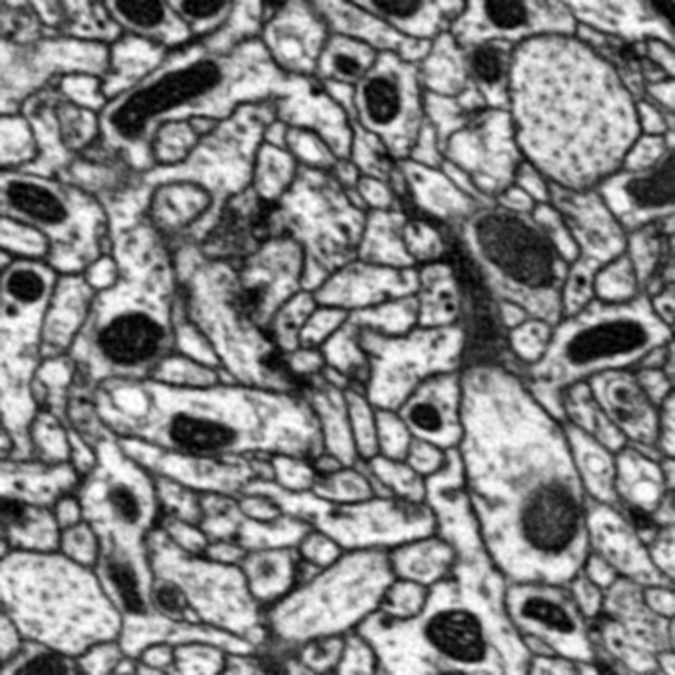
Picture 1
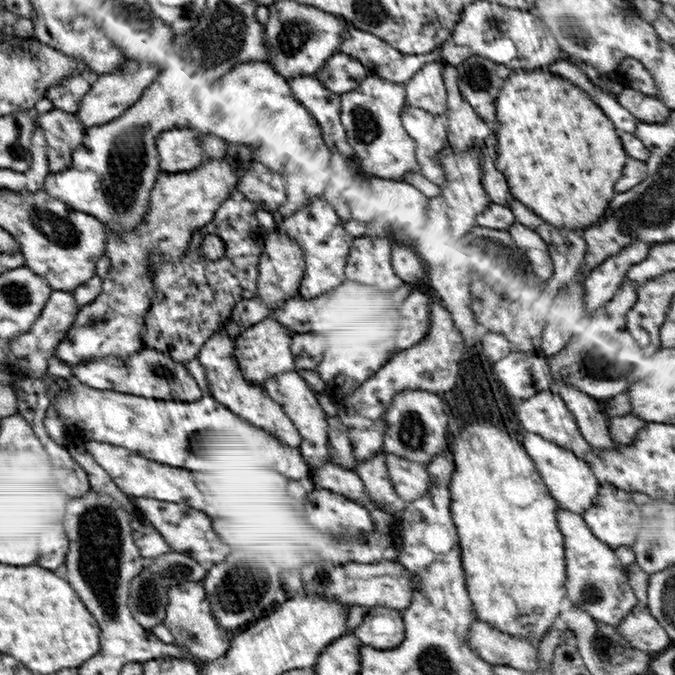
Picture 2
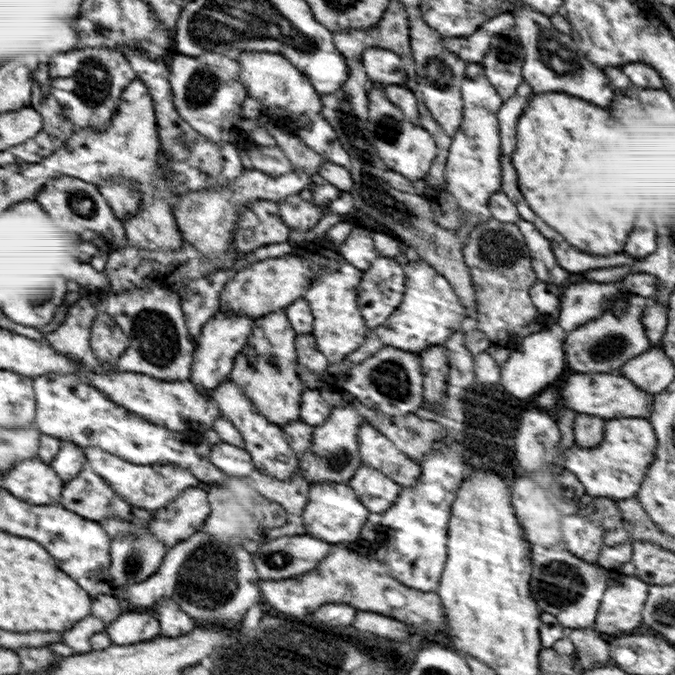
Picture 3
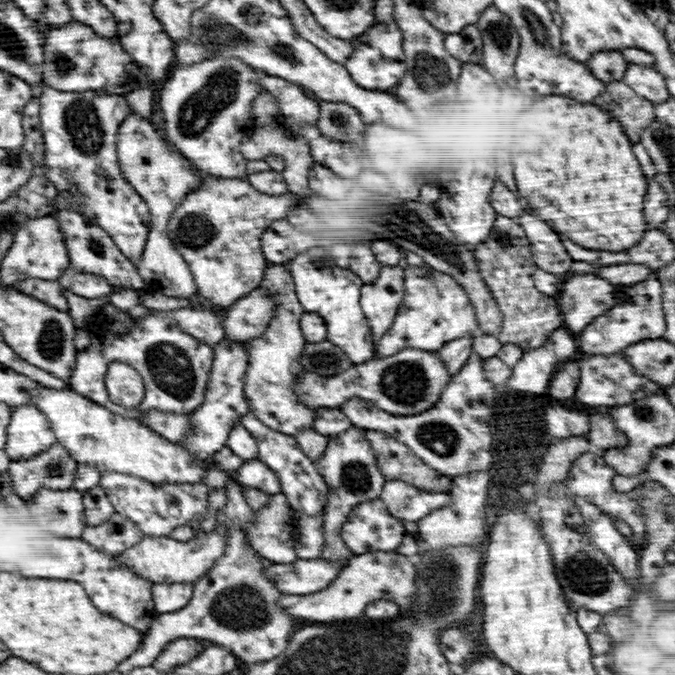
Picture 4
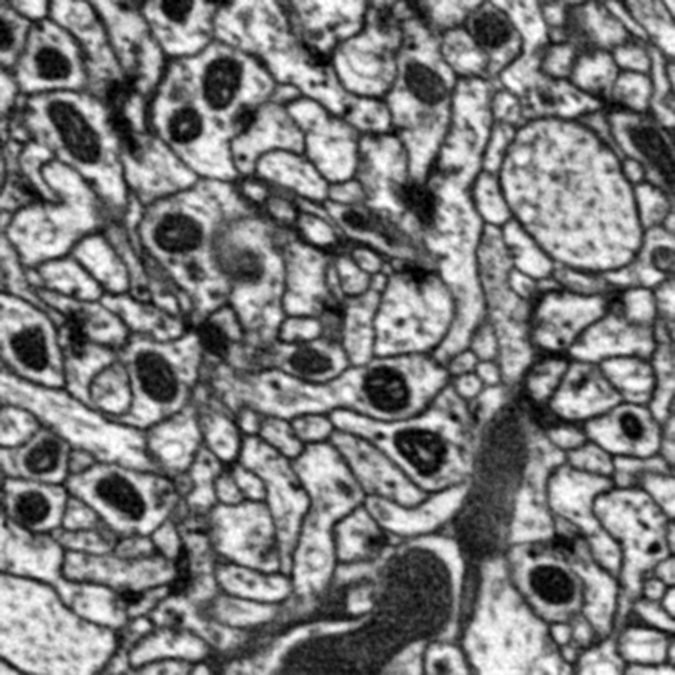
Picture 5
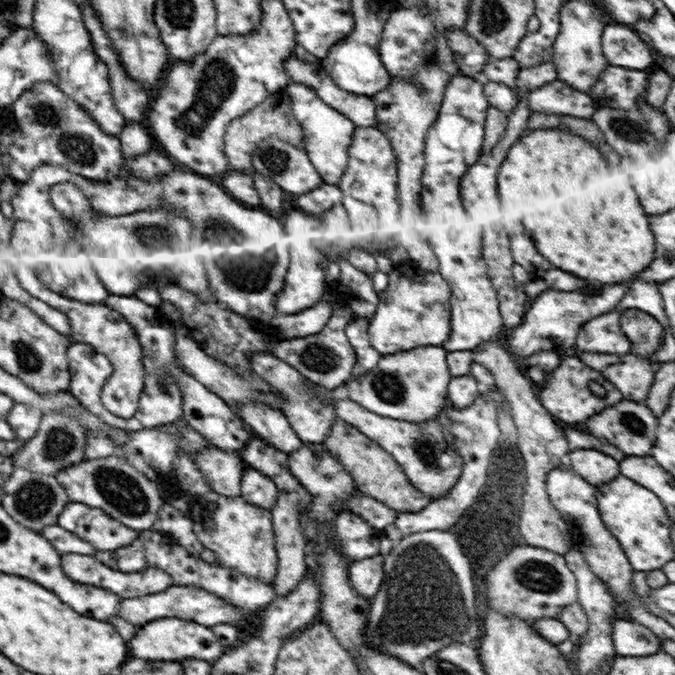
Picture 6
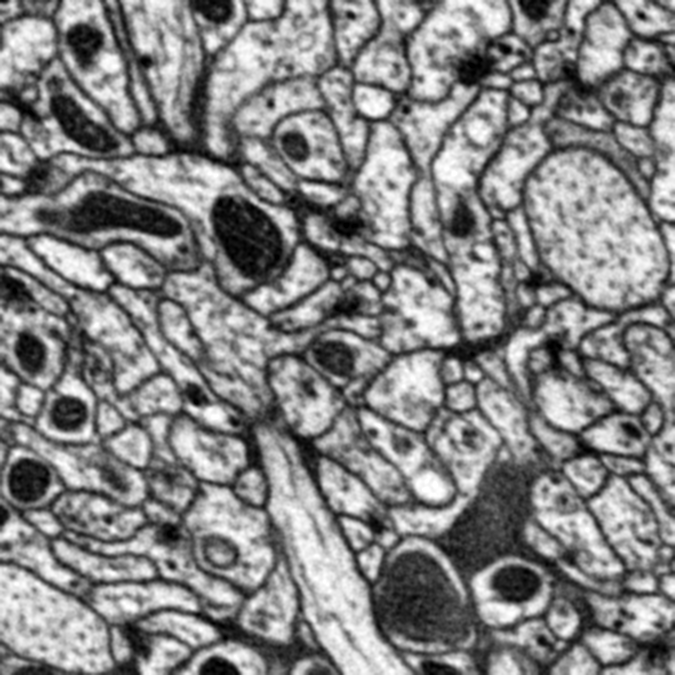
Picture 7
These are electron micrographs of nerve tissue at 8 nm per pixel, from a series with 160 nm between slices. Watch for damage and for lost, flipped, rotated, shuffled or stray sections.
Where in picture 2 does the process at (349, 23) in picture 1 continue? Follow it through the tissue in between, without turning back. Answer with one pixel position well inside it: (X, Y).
(385, 62)

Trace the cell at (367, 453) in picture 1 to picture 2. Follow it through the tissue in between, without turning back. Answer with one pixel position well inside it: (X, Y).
(339, 440)

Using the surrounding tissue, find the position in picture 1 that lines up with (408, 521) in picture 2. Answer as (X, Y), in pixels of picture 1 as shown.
(427, 496)

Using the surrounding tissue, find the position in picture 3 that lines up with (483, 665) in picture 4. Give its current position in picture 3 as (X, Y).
(439, 663)

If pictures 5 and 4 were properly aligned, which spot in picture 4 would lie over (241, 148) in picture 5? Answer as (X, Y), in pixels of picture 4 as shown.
(249, 144)

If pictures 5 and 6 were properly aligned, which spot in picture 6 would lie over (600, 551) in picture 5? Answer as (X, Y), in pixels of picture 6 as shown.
(604, 550)

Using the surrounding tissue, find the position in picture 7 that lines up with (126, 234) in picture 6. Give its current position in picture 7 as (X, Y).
(145, 221)

